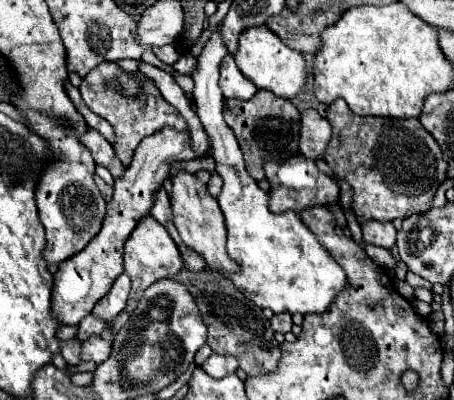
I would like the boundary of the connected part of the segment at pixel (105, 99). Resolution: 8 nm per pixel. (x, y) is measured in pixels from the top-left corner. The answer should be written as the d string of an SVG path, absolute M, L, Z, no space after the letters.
M109 62L109 64L101 64L97 68L93 68L93 72L89 72L89 76L83 78L79 90L81 90L81 96L85 100L85 104L95 112L99 114L101 118L105 118L113 130L115 130L115 142L113 142L113 150L115 150L115 156L121 160L121 164L127 168L131 164L131 156L133 156L133 150L139 146L139 142L145 138L145 136L151 136L159 130L163 130L165 126L189 136L189 124L187 120L177 112L175 106L171 106L159 92L159 88L155 86L155 82L145 76L143 72L135 72L135 74L129 74L129 76L137 76L137 82L141 84L141 92L135 94L135 96L125 96L123 94L123 88L119 84L115 86L109 86L109 80L115 80L123 74L123 68L115 62Z

